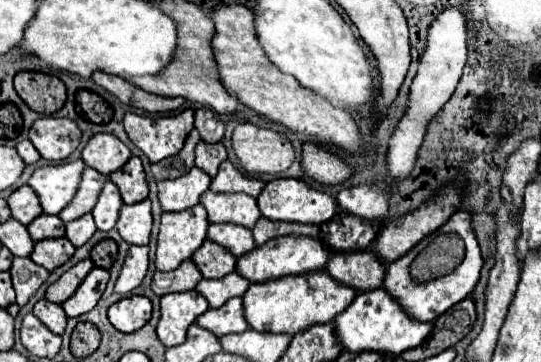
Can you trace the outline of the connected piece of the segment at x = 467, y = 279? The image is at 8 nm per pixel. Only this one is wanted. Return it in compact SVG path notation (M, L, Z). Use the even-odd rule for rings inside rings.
M463 210L455 212L447 222L445 222L445 228L449 228L449 232L455 232L463 238L465 242L465 260L447 276L441 276L441 278L435 278L427 284L417 284L411 280L409 276L409 264L413 262L413 258L425 248L427 240L423 240L421 244L417 244L413 250L409 250L409 254L405 254L403 258L391 262L387 266L387 272L385 272L385 280L383 280L383 290L397 300L397 304L401 304L403 312L413 318L413 320L419 320L419 322L433 322L435 318L439 318L443 312L447 312L451 306L455 306L457 302L461 302L463 298L467 298L477 280L479 280L479 272L481 272L481 266L483 266L483 258L481 258L481 250L479 250L479 244L475 240L475 234L473 234L473 228L471 228L471 222L467 218L467 214Z

